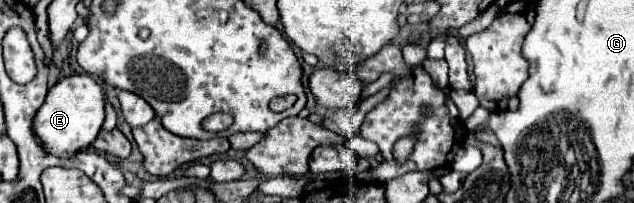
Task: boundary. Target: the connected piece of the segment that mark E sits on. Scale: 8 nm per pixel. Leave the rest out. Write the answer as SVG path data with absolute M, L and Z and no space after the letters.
M88 74L66 76L48 90L46 102L42 104L34 118L34 130L40 142L46 146L46 150L50 150L50 154L70 158L70 154L76 154L78 150L90 146L96 140L106 118L104 106L106 106L104 90L92 76Z

